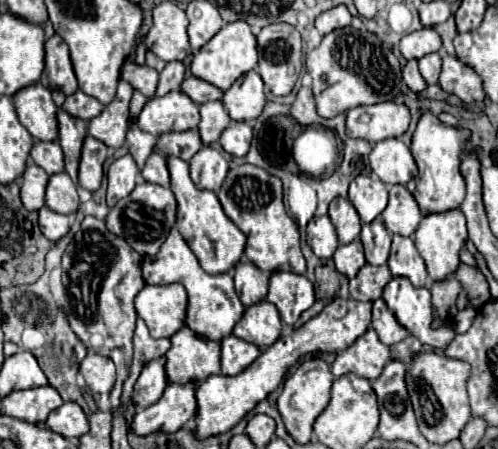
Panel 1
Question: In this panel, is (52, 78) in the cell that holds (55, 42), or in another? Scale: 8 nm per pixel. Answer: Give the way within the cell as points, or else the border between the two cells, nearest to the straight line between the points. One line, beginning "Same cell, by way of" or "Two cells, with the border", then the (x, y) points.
Same cell, by way of (52, 60)

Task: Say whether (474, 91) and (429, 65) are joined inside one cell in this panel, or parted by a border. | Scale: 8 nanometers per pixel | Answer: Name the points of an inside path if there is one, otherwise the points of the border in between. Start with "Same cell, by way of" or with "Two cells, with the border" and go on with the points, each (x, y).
Two cells, with the border (439, 84), (440, 72), (442, 69), (441, 52)

